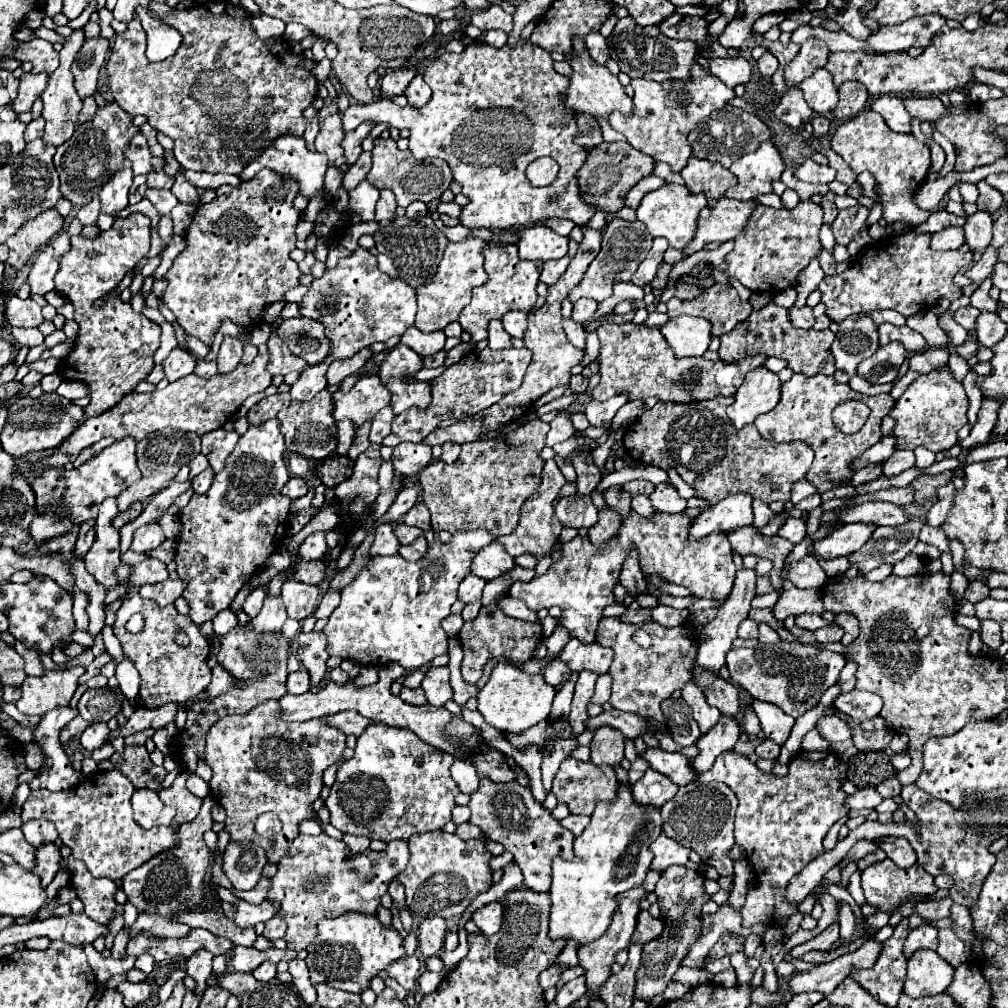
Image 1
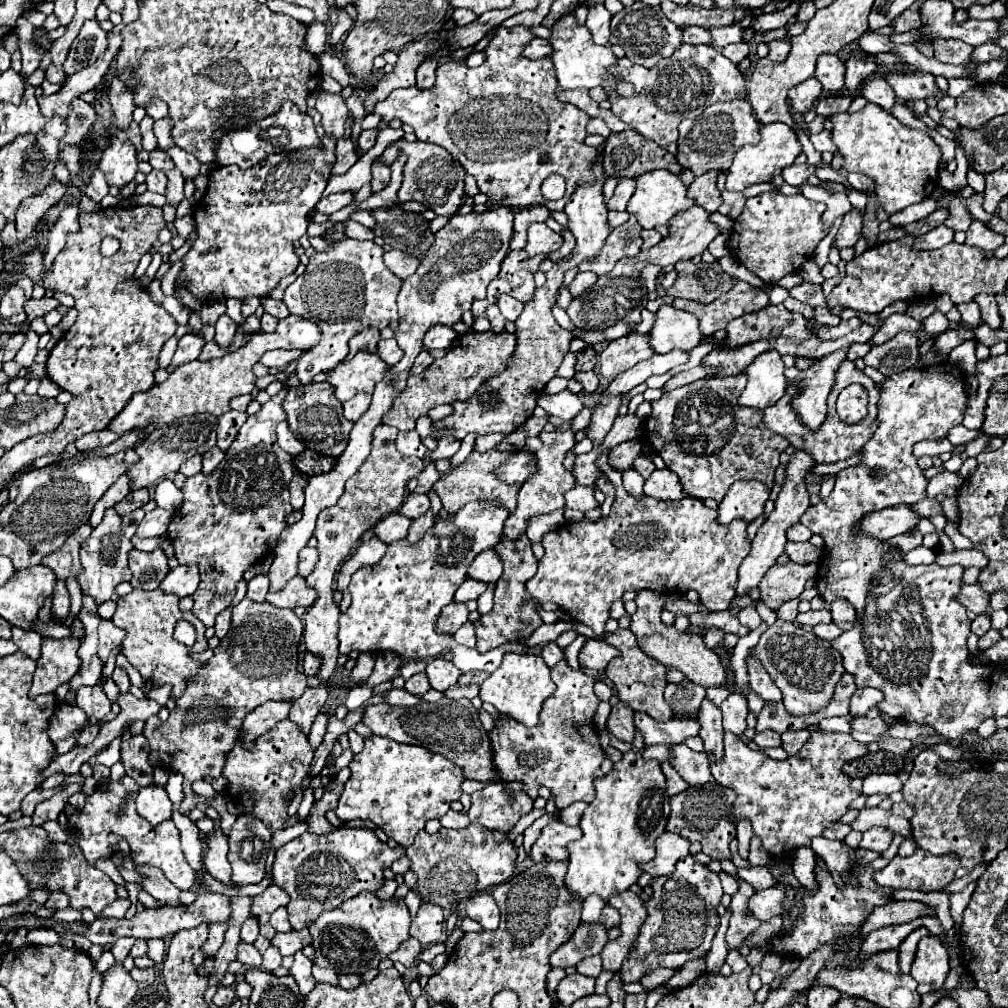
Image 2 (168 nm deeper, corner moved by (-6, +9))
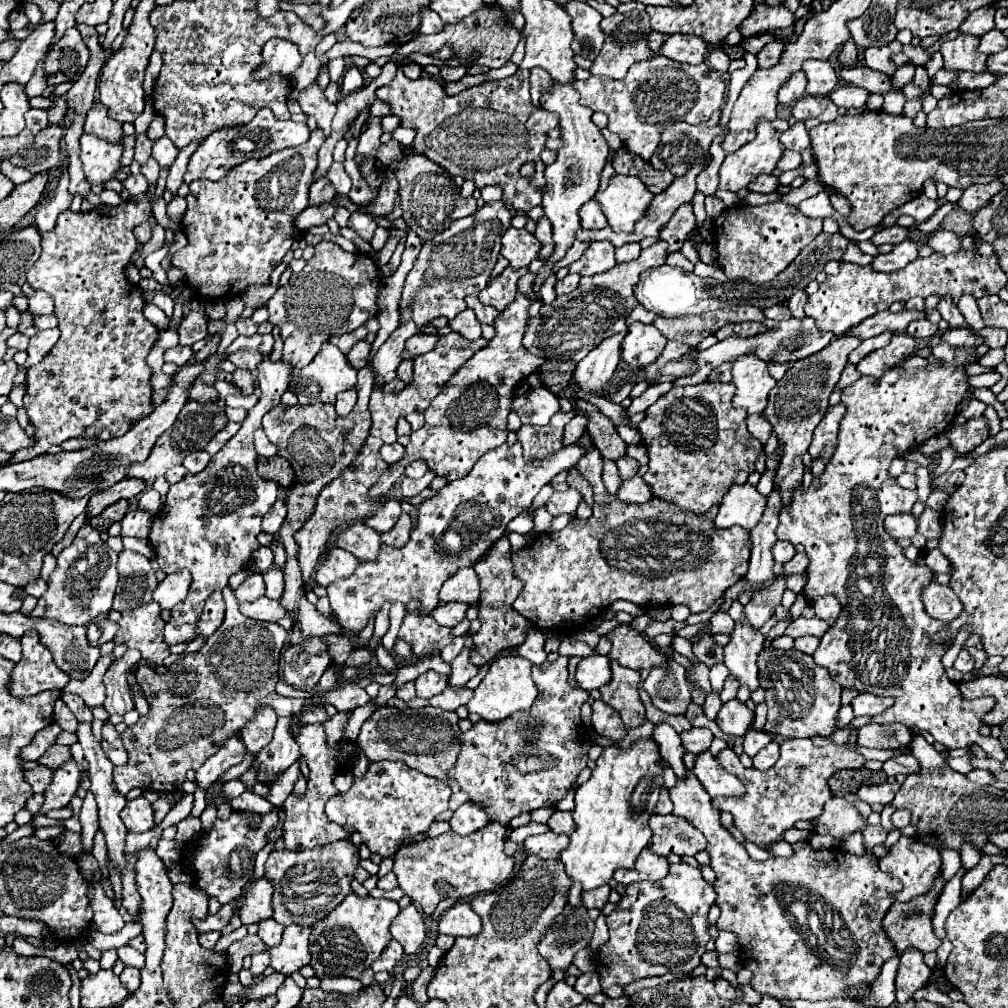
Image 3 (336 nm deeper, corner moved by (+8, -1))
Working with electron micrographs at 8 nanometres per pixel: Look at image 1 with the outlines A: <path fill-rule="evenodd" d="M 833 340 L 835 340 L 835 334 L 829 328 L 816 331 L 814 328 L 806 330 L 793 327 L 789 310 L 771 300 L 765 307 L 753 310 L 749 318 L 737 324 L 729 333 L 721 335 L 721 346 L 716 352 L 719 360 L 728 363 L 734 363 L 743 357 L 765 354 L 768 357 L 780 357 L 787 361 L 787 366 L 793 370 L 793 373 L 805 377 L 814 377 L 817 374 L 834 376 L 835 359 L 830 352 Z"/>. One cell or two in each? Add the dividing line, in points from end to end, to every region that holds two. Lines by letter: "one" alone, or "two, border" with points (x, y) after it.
A: one

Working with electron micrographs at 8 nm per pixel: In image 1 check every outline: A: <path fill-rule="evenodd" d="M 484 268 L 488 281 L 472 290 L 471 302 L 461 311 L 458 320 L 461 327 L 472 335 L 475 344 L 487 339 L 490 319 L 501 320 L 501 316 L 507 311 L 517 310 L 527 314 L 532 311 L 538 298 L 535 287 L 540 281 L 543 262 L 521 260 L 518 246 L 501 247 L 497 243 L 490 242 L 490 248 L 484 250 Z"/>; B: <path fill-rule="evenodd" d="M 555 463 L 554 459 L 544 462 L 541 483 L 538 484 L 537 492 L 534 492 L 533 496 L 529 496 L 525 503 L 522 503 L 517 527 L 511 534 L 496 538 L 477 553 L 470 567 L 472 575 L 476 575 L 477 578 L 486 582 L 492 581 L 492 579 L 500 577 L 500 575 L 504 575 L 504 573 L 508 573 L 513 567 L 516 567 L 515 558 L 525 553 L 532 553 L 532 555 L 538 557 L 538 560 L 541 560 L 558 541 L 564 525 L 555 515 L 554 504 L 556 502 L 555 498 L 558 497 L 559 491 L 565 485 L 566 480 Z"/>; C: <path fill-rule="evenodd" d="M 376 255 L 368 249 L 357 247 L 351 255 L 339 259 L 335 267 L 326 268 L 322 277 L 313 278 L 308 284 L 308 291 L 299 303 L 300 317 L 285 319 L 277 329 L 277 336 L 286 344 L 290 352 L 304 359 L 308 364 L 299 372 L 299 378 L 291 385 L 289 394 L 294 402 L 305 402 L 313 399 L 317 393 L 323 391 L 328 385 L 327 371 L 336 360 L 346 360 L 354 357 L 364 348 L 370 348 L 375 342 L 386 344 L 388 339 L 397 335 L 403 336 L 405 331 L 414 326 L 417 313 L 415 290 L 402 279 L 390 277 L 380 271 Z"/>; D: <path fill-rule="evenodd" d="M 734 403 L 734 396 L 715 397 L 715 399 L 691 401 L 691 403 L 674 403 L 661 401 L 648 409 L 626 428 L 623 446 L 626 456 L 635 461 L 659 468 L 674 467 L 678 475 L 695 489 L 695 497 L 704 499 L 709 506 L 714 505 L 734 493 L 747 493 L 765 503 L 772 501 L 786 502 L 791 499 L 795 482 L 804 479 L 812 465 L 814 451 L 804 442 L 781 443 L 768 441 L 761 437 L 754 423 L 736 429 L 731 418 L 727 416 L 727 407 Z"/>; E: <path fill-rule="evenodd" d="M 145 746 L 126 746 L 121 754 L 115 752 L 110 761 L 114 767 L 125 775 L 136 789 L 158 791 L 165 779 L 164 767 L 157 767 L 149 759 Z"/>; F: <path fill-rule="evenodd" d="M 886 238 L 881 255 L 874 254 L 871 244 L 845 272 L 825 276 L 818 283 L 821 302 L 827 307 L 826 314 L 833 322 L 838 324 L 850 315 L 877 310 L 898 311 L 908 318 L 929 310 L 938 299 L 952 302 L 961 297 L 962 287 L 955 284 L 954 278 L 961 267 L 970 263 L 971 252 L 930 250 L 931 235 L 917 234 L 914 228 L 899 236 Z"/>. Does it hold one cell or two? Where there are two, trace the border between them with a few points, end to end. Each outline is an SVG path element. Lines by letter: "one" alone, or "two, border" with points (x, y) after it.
A: one
B: two, border (496, 539), (505, 549), (514, 558)
C: two, border (300, 316), (316, 320), (329, 341), (328, 353), (324, 358), (308, 366)
D: one
E: one
F: one

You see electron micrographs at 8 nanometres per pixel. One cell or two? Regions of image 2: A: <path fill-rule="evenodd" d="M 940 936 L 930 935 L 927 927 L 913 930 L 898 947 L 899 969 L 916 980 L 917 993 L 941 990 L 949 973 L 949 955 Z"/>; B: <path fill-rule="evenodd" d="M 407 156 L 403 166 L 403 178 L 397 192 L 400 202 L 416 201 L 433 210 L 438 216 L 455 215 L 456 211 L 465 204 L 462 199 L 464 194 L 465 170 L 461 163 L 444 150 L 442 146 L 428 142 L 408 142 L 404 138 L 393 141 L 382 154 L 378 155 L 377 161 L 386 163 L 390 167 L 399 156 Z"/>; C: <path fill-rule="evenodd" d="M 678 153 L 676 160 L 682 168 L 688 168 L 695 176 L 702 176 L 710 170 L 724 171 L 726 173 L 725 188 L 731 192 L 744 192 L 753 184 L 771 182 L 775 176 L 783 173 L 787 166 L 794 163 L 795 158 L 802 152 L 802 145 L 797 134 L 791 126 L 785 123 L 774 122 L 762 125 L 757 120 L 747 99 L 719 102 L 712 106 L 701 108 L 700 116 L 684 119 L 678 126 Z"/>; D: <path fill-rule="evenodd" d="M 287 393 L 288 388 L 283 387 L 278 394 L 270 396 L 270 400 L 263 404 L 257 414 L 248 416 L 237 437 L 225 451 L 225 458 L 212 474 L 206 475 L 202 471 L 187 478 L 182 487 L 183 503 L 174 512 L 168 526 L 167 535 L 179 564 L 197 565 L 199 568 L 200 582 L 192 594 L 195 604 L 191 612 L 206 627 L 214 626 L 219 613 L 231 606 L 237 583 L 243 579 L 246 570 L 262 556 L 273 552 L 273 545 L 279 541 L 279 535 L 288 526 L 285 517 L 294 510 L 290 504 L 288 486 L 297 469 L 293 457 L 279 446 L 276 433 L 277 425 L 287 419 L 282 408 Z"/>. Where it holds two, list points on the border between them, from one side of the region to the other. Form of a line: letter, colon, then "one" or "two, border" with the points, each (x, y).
A: two, border (929, 935), (924, 936), (917, 943), (910, 965), (910, 973)
B: one
C: two, border (761, 124), (759, 140), (753, 144), (743, 145), (733, 155), (733, 159), (725, 172)
D: one

